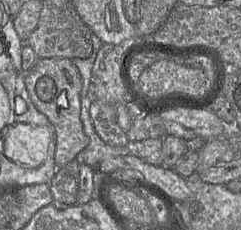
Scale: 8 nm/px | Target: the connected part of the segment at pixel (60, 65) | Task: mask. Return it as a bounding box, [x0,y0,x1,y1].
[25,57,89,167]

